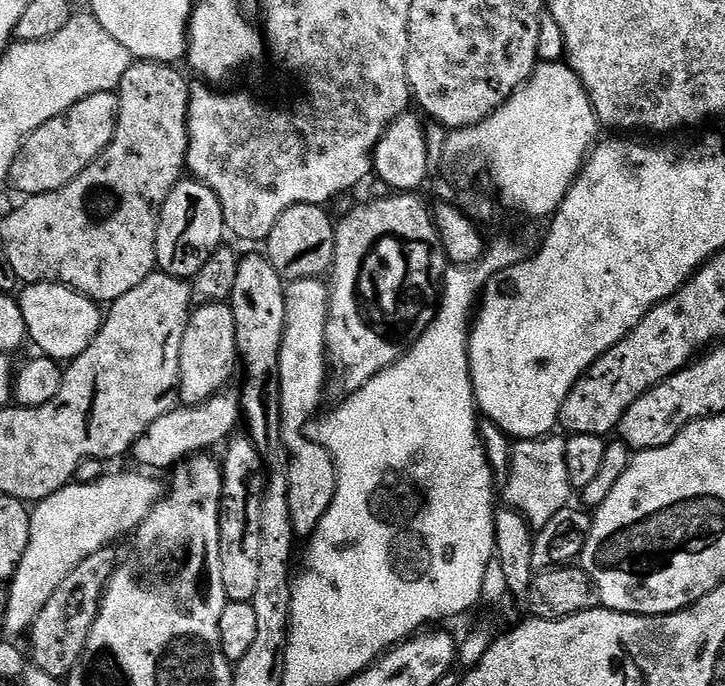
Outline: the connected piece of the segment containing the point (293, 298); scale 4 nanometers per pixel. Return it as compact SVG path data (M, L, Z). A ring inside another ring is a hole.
M323 279L293 280L285 287L286 322L284 337L278 358L280 375L280 441L288 454L288 501L290 502L290 522L294 522L297 537L307 538L322 522L330 502L334 502L336 493L336 467L328 449L317 444L306 435L306 429L313 423L316 411L324 400L324 383L330 380L330 365L324 350L324 331L328 321L328 284Z

